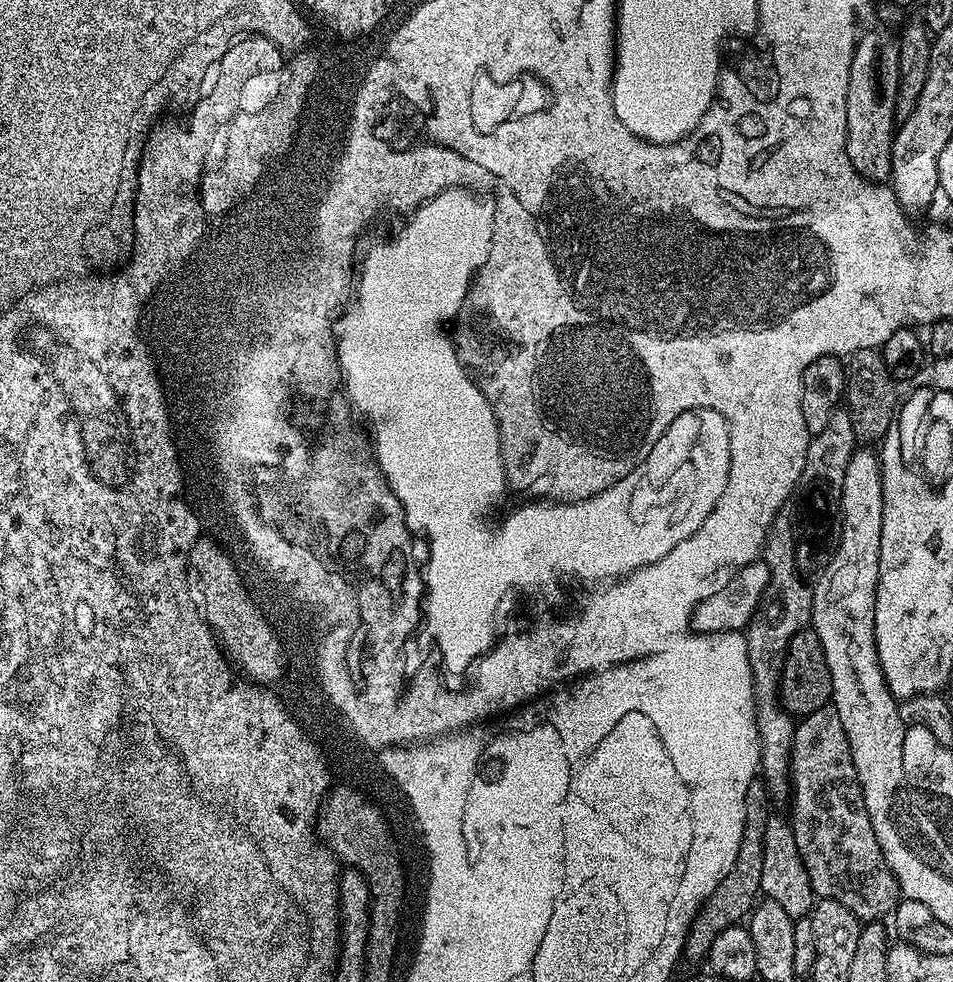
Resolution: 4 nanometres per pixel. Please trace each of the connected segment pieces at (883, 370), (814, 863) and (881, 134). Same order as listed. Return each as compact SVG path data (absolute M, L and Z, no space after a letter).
M860 348L846 360L846 411L860 446L876 446L884 435L893 431L898 411L896 381L884 361L884 354L878 348Z
M825 706L814 710L796 724L790 768L790 823L813 893L822 900L842 902L842 906L846 906L862 922L876 922L884 918L880 916L887 912L888 915L895 913L902 899L900 883L878 846L874 826L870 826L870 814L866 810L858 774L854 770L852 747L846 738L846 730L842 730L842 718L838 718L835 708Z
M868 32L859 37L856 42L856 52L852 56L850 66L850 78L848 79L848 93L846 94L846 126L848 137L846 138L846 154L858 170L862 178L873 182L884 182L892 174L892 137L895 136L898 127L896 118L896 99L898 98L898 82L900 71L898 70L898 58L900 46L895 35L888 32Z

